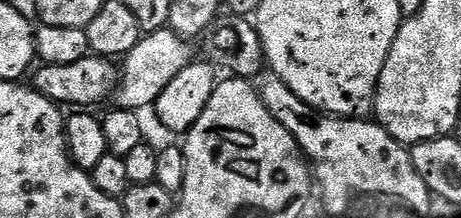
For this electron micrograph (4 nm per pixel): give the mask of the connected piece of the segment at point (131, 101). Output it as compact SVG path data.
M168 28L142 36L139 44L135 44L135 48L131 48L131 52L120 63L119 81L115 87L116 105L122 110L138 112L144 111L144 106L152 107L163 88L167 88L167 84L171 84L171 80L175 80L183 68L193 63L193 46L192 41L180 38Z

